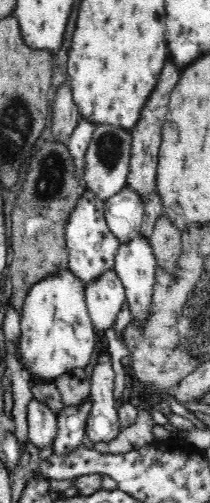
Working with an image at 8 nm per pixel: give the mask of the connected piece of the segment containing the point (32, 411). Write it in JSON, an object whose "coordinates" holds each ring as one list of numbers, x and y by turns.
{"coordinates":[[33,399,29,405,28,438,35,448,51,448,58,433,58,417,42,402]]}

